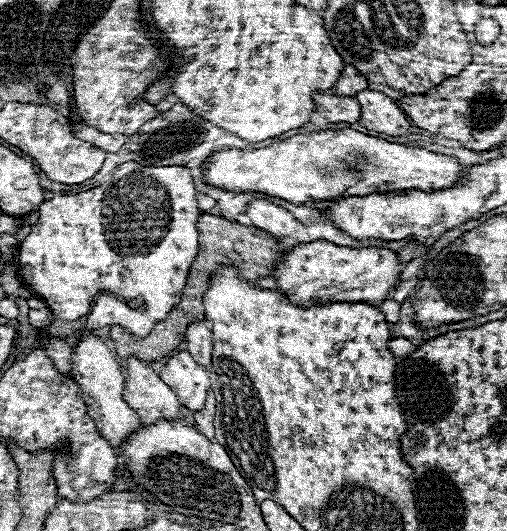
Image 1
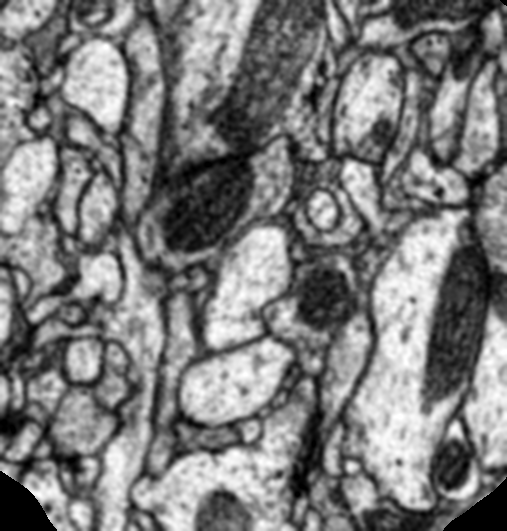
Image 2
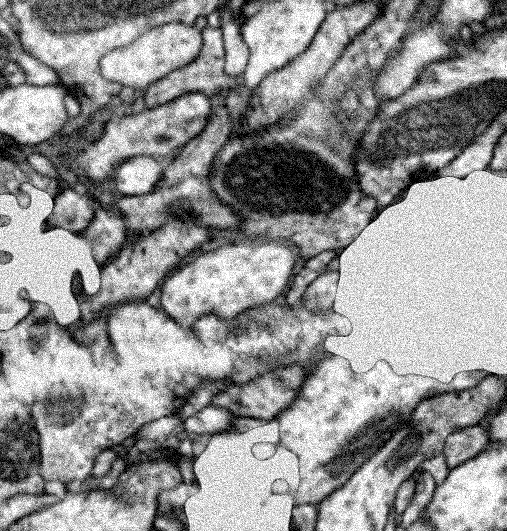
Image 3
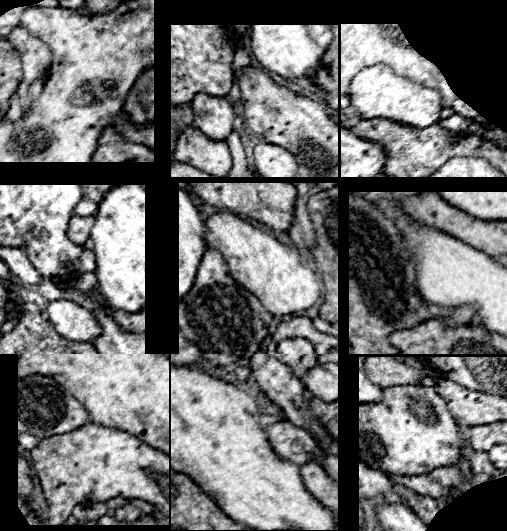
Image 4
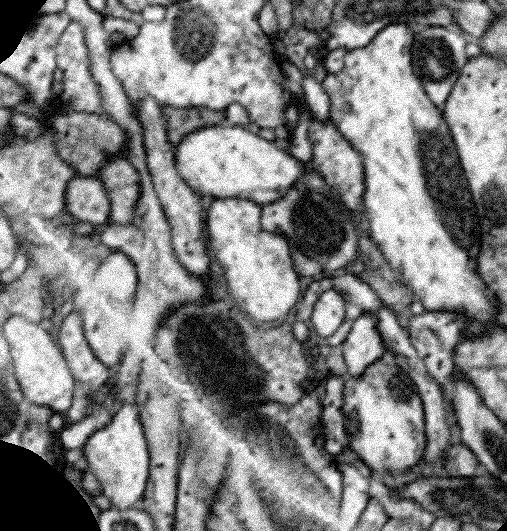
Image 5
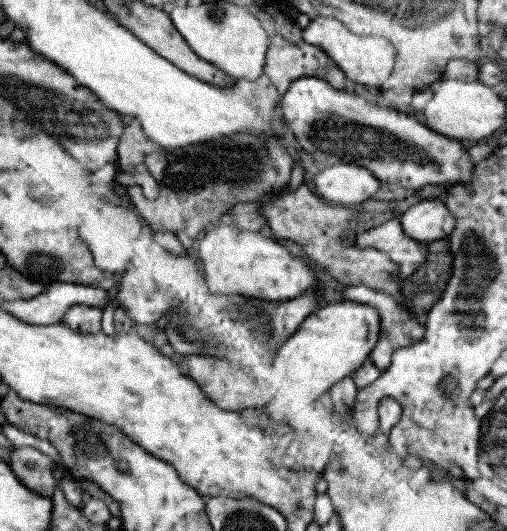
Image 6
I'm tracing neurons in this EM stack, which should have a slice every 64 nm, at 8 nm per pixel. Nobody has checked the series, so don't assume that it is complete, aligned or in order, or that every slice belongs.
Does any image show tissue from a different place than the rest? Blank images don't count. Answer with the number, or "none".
1

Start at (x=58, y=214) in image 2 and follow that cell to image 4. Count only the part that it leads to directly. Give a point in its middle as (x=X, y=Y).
(x=414, y=155)

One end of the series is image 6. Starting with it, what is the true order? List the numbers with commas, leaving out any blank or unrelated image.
6, 4, 3, 5, 2

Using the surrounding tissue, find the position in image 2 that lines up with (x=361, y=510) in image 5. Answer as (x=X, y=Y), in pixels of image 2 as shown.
(x=342, y=17)

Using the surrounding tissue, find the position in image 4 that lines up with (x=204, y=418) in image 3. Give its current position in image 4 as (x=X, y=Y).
(x=64, y=310)

